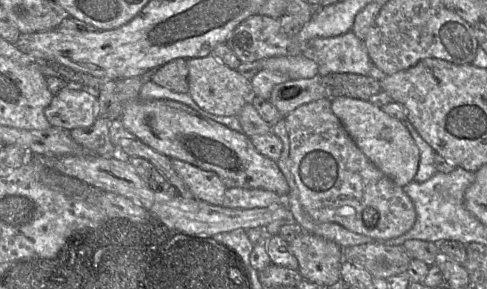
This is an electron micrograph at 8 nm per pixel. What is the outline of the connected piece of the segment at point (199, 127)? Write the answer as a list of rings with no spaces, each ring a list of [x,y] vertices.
[[[137,99],[125,107],[120,120],[136,139],[170,159],[176,158],[200,169],[216,173],[227,188],[265,189],[282,197],[286,197],[289,192],[289,185],[277,162],[259,153],[245,133],[232,130],[204,117],[181,102],[165,99],[150,101]]]

